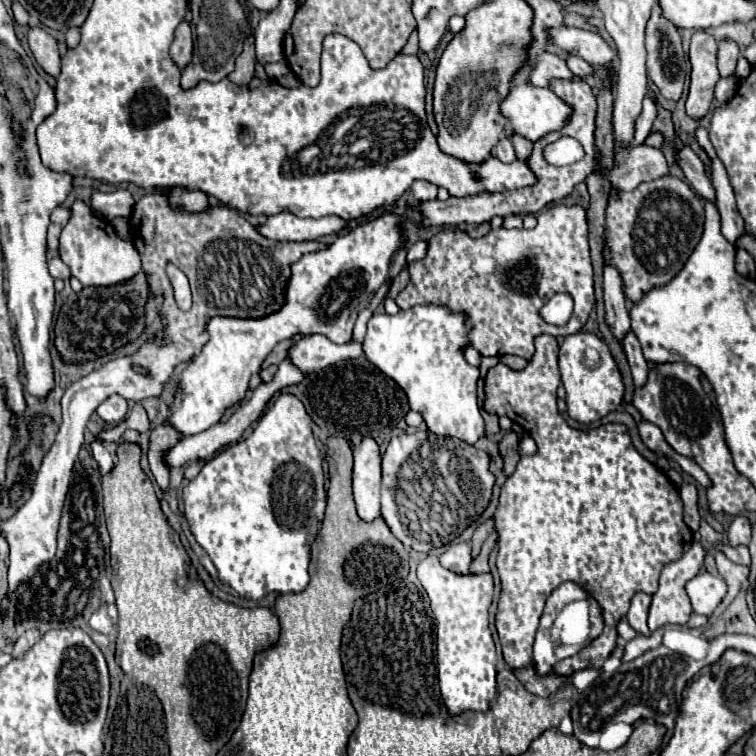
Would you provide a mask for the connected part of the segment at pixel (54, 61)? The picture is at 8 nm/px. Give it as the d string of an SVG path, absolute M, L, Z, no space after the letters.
M30 27L28 45L30 45L34 59L40 63L40 67L52 77L58 77L60 75L60 53L58 53L56 39L50 33L46 33L42 27Z

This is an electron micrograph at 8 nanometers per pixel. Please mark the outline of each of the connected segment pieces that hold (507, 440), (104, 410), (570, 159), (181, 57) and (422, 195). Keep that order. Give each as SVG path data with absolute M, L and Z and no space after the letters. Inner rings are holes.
M508 431L500 439L500 453L504 457L504 471L506 471L506 475L512 475L514 473L520 457L522 457L518 445L520 445L520 435L514 433L514 431Z
M112 395L108 397L106 401L102 401L96 409L96 413L110 425L116 425L120 421L126 419L126 413L128 413L128 405L126 405L126 399L120 397L120 395Z
M562 137L544 147L544 159L550 165L570 165L584 156L581 144L572 137Z
M182 21L176 29L176 39L170 45L170 57L172 57L174 65L184 69L188 65L188 61L192 61L192 49L194 49L194 43L192 43L190 23Z
M416 181L412 185L412 193L416 197L416 201L430 201L430 199L436 199L436 191L438 187L428 183L428 181Z

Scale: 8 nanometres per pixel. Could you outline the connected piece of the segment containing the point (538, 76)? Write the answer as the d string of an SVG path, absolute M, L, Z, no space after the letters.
M542 53L536 59L536 65L530 71L530 83L538 87L546 87L550 79L574 79L576 75L570 73L566 63L556 57L554 53Z

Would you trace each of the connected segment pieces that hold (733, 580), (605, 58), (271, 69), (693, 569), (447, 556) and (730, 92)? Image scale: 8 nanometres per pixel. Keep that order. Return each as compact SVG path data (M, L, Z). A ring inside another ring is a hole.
M716 551L714 553L714 559L716 559L718 573L728 583L728 595L724 597L724 601L718 607L718 613L722 613L734 601L734 597L740 593L740 589L744 587L744 583L748 581L748 567L730 561L722 551Z
M568 25L548 29L546 33L554 41L554 45L582 57L594 67L602 67L604 63L616 59L616 53L606 45L606 41L598 33L578 27L568 27Z
M280 61L280 63L268 63L268 65L264 65L264 69L266 69L266 75L270 79L278 79L278 77L282 77L282 75L286 75L290 71L284 61Z
M694 543L680 561L668 563L660 573L660 587L652 595L650 615L648 615L648 627L652 631L676 623L686 625L692 605L688 601L688 595L684 591L684 585L688 579L692 579L702 563L704 563L704 547L700 543Z
M458 543L456 547L450 547L446 553L440 555L442 567L446 567L448 571L460 573L460 575L470 573L470 571L468 571L470 561L472 561L472 557L470 557L470 547L468 547L468 543Z
M736 77L720 79L718 85L716 85L716 101L718 101L720 105L728 103L728 101L736 95L736 89L738 89L738 79L736 79Z

